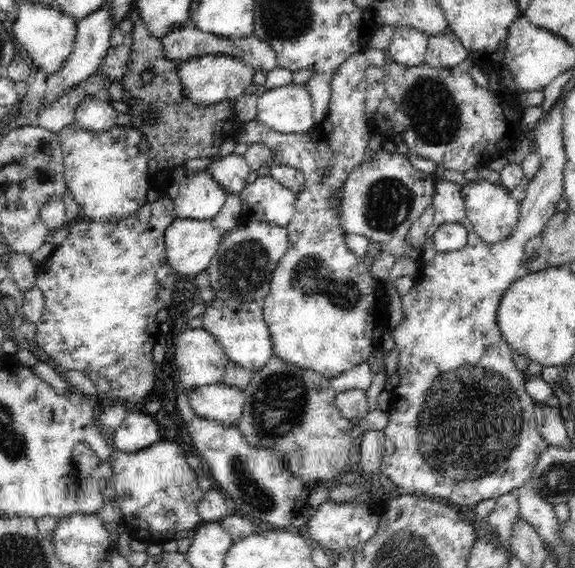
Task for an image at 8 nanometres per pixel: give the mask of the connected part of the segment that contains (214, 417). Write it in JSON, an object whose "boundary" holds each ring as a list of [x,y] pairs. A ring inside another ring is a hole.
{"boundary":[[[223,381],[189,390],[187,398],[196,415],[224,426],[236,425],[245,404],[244,392]]]}

